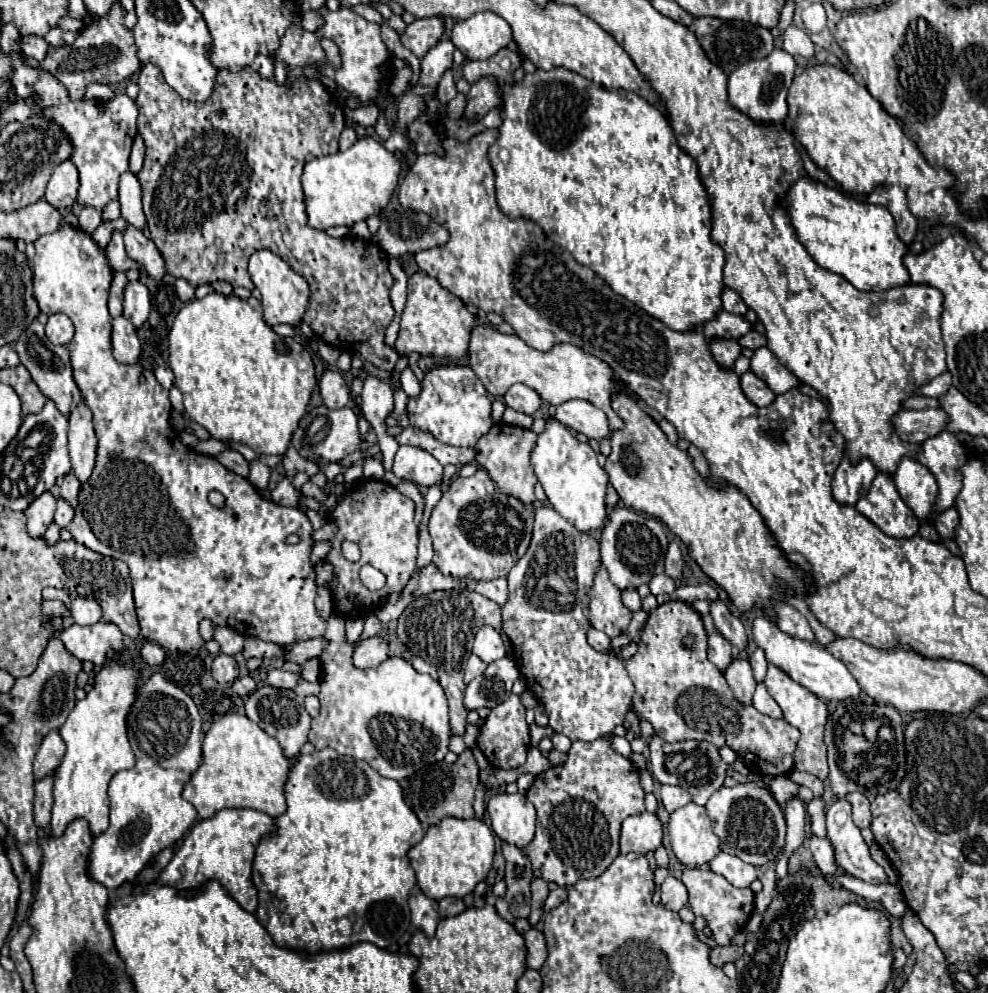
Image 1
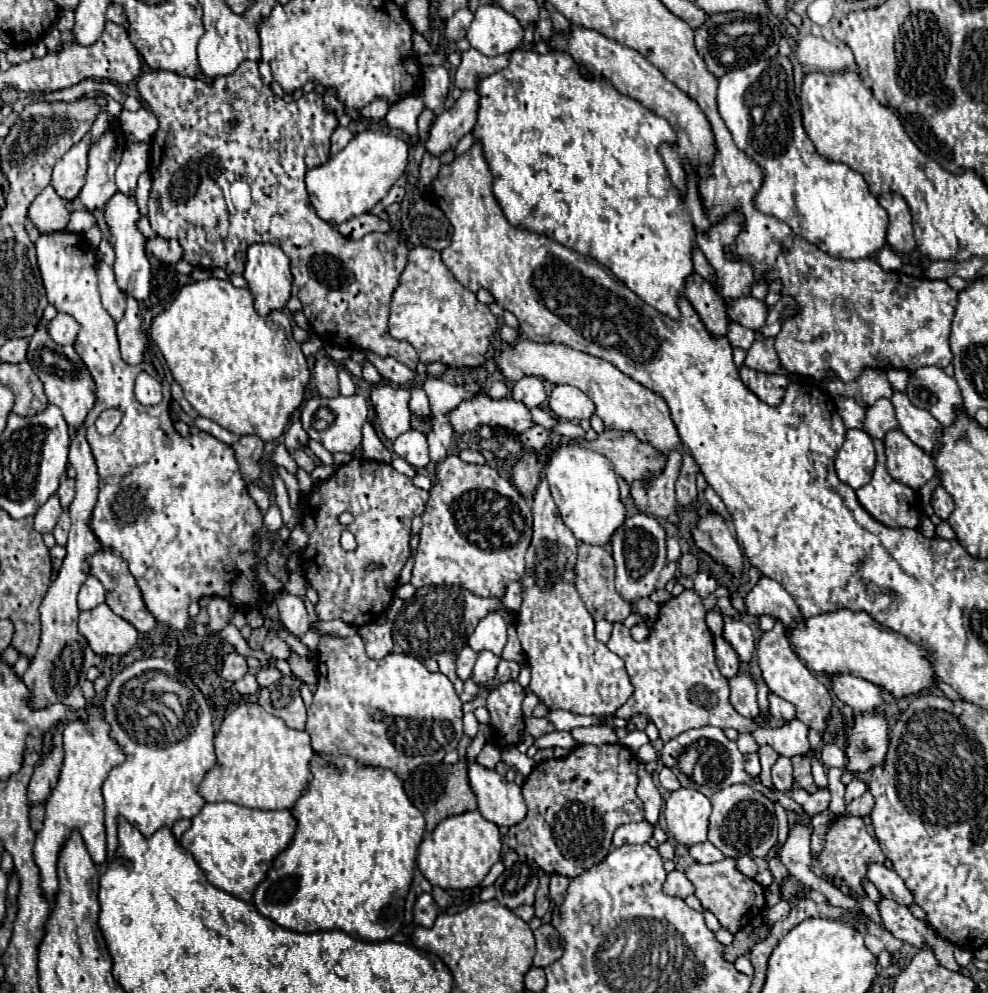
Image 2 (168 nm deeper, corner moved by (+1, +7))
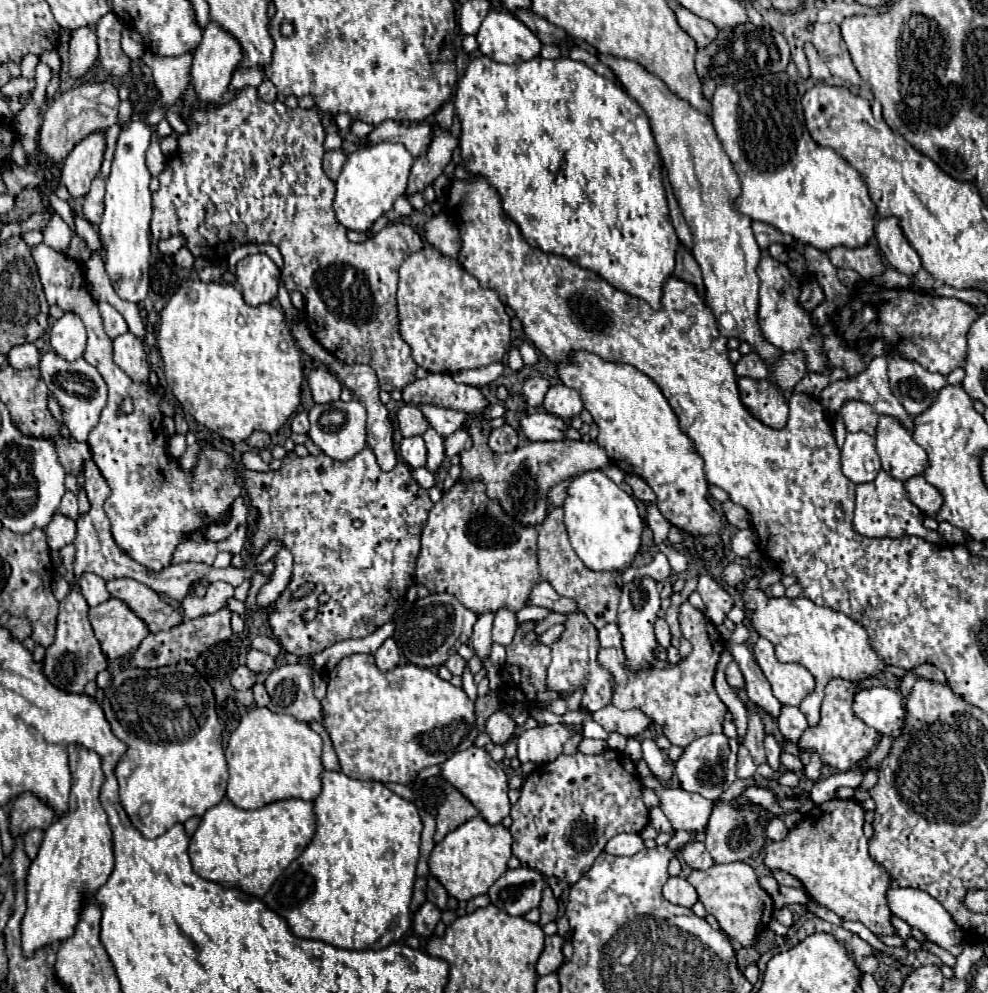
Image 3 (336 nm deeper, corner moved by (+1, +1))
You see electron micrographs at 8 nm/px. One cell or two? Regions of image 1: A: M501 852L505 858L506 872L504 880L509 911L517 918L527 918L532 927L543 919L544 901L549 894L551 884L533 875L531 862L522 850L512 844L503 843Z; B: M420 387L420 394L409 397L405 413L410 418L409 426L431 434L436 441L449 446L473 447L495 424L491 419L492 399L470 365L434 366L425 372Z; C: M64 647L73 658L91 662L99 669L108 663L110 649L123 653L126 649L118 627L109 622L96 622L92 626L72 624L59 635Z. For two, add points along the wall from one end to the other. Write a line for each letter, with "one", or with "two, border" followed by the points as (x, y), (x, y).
A: two, border (535, 877), (529, 884), (530, 911), (527, 917)
B: one
C: one

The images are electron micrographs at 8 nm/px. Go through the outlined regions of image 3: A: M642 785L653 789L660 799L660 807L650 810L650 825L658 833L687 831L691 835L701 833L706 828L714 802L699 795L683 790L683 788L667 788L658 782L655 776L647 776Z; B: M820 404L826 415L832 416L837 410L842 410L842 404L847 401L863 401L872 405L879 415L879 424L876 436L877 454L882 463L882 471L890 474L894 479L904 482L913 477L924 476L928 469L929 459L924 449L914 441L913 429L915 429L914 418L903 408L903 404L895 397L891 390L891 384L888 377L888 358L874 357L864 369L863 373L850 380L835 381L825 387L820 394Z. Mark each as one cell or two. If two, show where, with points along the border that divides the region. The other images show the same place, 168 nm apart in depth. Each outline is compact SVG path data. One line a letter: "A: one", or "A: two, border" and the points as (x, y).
A: two, border (660, 807), (660, 810), (675, 831)
B: two, border (880, 414), (892, 416), (911, 432)

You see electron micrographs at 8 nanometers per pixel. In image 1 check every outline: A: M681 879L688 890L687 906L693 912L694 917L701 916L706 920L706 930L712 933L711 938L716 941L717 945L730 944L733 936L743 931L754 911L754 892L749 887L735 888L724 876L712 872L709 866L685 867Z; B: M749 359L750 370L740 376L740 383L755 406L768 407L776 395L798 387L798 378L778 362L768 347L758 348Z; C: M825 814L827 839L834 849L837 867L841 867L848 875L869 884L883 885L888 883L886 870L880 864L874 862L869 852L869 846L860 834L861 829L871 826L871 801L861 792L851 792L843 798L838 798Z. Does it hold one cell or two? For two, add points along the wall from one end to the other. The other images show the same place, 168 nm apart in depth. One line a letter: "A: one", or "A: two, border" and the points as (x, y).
A: one
B: two, border (749, 371), (751, 370), (755, 373), (777, 394)
C: two, border (842, 798), (850, 806), (852, 821), (860, 829)

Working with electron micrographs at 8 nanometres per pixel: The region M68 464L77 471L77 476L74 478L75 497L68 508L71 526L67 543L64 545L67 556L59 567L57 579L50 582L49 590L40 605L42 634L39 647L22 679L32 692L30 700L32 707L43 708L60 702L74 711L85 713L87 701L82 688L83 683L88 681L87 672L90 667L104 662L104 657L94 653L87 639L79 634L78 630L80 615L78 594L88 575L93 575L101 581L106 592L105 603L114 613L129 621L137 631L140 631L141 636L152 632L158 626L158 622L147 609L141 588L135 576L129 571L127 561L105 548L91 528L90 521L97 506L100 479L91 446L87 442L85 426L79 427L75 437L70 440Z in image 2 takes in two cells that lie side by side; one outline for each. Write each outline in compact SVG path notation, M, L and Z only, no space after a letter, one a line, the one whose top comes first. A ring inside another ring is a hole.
M85 426L79 427L75 437L70 440L68 464L77 471L77 476L74 478L75 497L68 508L71 526L67 543L64 545L67 556L59 567L57 579L50 582L49 590L40 605L42 634L39 647L22 679L32 692L32 707L43 708L60 702L74 711L85 713L87 701L82 693L83 683L88 681L89 668L103 663L104 657L94 653L87 639L79 634L78 594L90 574L90 557L107 549L90 525L93 510L97 506L100 479L91 446L87 442Z
M108 549L98 551L98 554L90 557L90 575L97 577L104 585L106 592L105 603L111 607L114 613L129 621L137 631L140 631L141 636L152 632L158 626L155 616L147 609L143 600L143 594L141 594L141 588L135 576L129 571L128 563L123 557L113 554L112 550Z

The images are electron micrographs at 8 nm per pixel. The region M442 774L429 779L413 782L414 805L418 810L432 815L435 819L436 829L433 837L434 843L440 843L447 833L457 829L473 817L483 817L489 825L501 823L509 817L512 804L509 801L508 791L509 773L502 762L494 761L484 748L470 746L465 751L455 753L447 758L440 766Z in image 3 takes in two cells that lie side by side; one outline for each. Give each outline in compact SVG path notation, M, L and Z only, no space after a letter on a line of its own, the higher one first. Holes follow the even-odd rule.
M470 746L465 751L455 753L453 757L447 758L447 761L442 763L440 769L444 779L471 801L473 806L478 809L480 817L483 817L489 825L497 825L505 817L509 817L512 809L512 804L507 797L509 791L507 784L510 775L509 773L505 775L505 771L508 771L502 762L494 761L484 748Z
M442 774L413 782L414 805L432 815L436 829L434 843L440 843L447 833L473 817L480 816L476 807Z

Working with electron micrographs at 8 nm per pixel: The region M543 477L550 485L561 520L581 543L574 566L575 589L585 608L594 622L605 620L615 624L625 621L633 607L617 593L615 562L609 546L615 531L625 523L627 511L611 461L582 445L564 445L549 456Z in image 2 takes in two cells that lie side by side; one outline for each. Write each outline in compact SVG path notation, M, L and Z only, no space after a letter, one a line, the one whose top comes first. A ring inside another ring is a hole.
M579 444L564 445L549 456L543 474L567 529L588 546L609 547L615 534L627 518L627 511L611 461L596 451Z
M587 544L579 545L574 570L575 589L594 622L605 620L615 624L625 621L625 618L633 611L633 607L617 593L615 562L611 548L588 546Z

